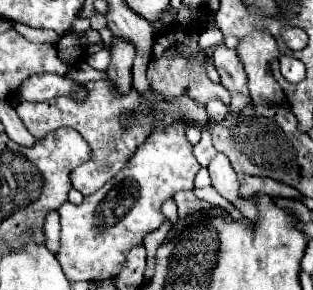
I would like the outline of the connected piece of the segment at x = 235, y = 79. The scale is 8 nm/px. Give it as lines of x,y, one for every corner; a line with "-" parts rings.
219,43
213,49
213,65
221,75
221,85
229,93
241,93
241,95
249,97
247,75
243,71
243,65
239,63
239,57
237,57
235,49
229,49
223,43

